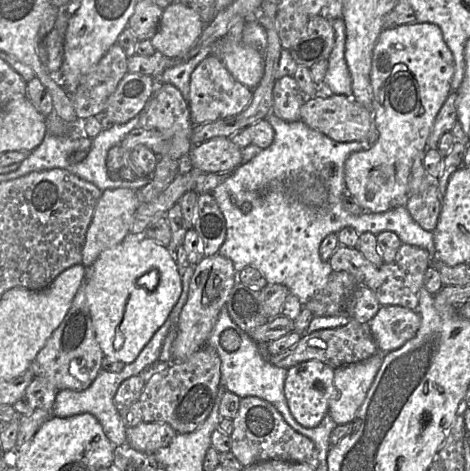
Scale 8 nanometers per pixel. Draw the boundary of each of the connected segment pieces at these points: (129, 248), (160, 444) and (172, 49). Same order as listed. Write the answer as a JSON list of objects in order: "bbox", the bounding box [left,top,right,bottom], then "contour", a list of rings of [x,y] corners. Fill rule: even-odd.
[{"bbox":[84,232,182,364],"contour":[[[130,232],[123,242],[104,250],[88,267],[84,289],[96,339],[104,356],[130,364],[136,360],[156,331],[168,319],[182,293],[182,281],[176,259],[167,247],[145,235],[135,235]],[[151,270],[158,273],[158,282],[153,290],[149,290],[138,283],[138,280]]]},{"bbox":[127,422,178,454],"contour":[[[144,422],[127,429],[127,443],[135,450],[154,454],[168,446],[178,433],[164,422]]]},{"bbox":[151,2,205,58],"contour":[[[174,2],[163,10],[151,44],[169,58],[183,56],[201,36],[205,24],[199,14],[188,6]]]}]

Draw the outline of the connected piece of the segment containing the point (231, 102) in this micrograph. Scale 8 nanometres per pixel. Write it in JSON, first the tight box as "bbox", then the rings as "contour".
{"bbox":[188,55,253,125],"contour":[[[210,55],[192,72],[188,105],[194,125],[233,117],[247,108],[253,96],[253,90],[237,81],[228,71],[222,59]]]}

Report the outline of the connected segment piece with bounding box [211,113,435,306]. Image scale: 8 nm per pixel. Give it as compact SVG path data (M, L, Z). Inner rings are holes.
M270 113L270 114L266 117L266 120L271 124L271 126L272 126L272 128L273 128L273 130L274 130L274 140L273 140L272 144L271 144L269 147L264 148L264 149L261 149L260 147L255 146L255 145L253 145L253 144L251 144L251 145L249 145L249 146L247 146L247 147L244 147L244 148L242 149L242 161L243 161L243 163L242 163L241 165L239 165L233 172L229 173L228 176L227 176L221 183L219 183L219 184L212 190L212 192L211 192L212 196L215 198L215 200L216 200L216 202L217 202L217 204L218 204L220 210L221 210L221 212L223 213L223 215L224 215L224 217L225 217L225 220L226 220L226 227L227 227L226 238L225 238L224 243L221 245L221 247L220 247L220 249L219 249L219 251L218 251L218 254L221 255L221 256L224 256L224 257L226 257L226 258L228 258L228 259L230 259L230 260L233 262L234 269L235 269L235 271L236 271L237 273L240 272L242 269L244 269L244 268L247 267L247 266L251 266L251 267L257 268L258 270L261 271L261 273L262 273L263 276L265 277L265 279L266 279L266 281L267 281L268 284L282 284L282 285L286 286L286 287L288 288L288 290L290 291L290 293L296 295L296 296L299 298L300 302L303 304L303 306L305 306L305 304L306 304L318 291L320 291L320 290L327 284L327 282L328 282L328 280L329 280L329 277L330 277L331 273L333 272L333 270L332 270L331 266L329 265L329 263L321 258L321 255L320 255L320 244L321 244L322 240L323 240L328 234L330 234L330 233L335 233L335 234L337 234L337 232L338 232L339 230L341 230L342 228L344 228L344 227L347 227L347 226L352 227L352 228L354 228L355 230L357 230L359 233L370 232L370 233L373 233L373 234L378 234L378 233L380 233L380 232L382 232L382 231L392 231L392 232L394 232L395 234L397 234L397 236L400 238L400 240L402 241L402 243L408 244L408 245L412 245L412 246L417 246L417 247L426 249L426 250L432 255L432 258L435 257L434 239L433 239L433 234L432 234L432 232L424 230L417 222L415 222L415 221L413 220L413 218L411 217L411 215L409 214L409 212L407 211L407 209L406 209L404 206L396 206L396 207L394 207L394 208L392 208L392 209L390 209L390 210L387 210L387 211L384 211L384 212L381 212L381 213L364 212L364 213L358 214L358 215L355 215L355 214L349 212L347 209L344 208L343 202L342 202L342 195L343 195L343 194L349 194L349 196L350 196L351 198L353 198L353 197L350 195L350 193L348 192L347 187L346 187L346 183L345 183L345 178L344 178L345 161L346 161L346 159L347 159L352 153L358 152L358 151L362 151L362 150L366 150L366 149L369 149L369 148L372 147L373 145L370 145L368 142L359 142L359 141L353 141L353 142L339 142L339 141L336 141L336 140L334 140L334 139L332 139L332 138L326 136L325 134L323 134L323 133L321 133L321 132L319 132L319 131L317 131L317 130L314 130L314 129L310 128L309 126L307 126L307 125L306 125L305 123L303 123L302 121L288 122L288 121L285 121L285 120L282 120L282 119L278 118L278 117L277 117L276 115L274 115L273 113ZM285 180L301 181L301 182L309 182L309 183L321 182L321 183L325 186L325 188L326 188L326 190L327 190L327 193L328 193L328 199L327 199L327 204L326 204L325 209L323 209L323 210L314 210L314 209L311 209L311 208L309 208L309 207L307 207L307 206L305 206L304 204L299 203L299 202L293 202L293 203L280 203L280 204L269 204L269 203L263 198L263 196L262 196L263 191L264 191L268 186L270 186L271 184L276 183L276 182L279 182L279 181L285 181Z

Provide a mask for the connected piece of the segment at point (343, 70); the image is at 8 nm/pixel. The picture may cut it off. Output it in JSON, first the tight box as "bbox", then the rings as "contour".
{"bbox":[320,19,352,96],"contour":[[[331,19],[334,31],[335,31],[335,45],[328,58],[328,69],[323,79],[323,85],[320,85],[322,89],[327,89],[331,94],[351,96],[352,94],[352,79],[345,60],[345,24],[343,19]]]}

